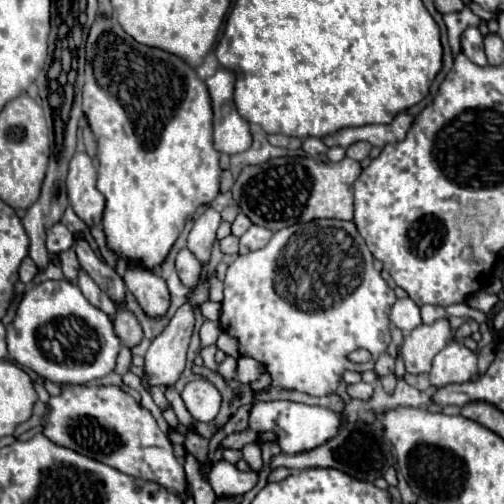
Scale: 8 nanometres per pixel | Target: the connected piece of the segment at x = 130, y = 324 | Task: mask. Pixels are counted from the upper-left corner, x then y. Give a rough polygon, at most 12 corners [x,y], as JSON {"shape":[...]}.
{"shape":[[117,310],[113,324],[125,346],[133,348],[143,338],[137,316]]}

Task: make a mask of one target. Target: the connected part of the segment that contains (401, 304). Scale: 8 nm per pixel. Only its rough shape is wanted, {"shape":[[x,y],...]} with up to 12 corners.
{"shape":[[401,298],[391,308],[391,322],[405,334],[421,324],[419,306]]}

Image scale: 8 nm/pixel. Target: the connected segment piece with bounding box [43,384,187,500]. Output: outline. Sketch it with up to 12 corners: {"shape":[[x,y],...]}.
{"shape":[[63,384],[43,434],[185,500],[151,412],[119,386]]}

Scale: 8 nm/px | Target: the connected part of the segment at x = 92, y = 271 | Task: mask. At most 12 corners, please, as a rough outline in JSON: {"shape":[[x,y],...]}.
{"shape":[[75,234],[81,268],[111,298],[125,300],[125,282]]}

